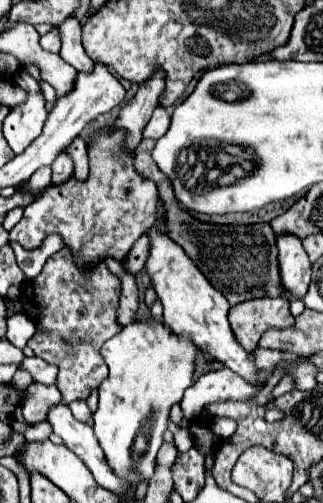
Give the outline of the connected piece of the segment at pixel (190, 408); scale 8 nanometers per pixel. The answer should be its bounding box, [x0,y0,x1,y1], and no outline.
[180,368,260,418]

